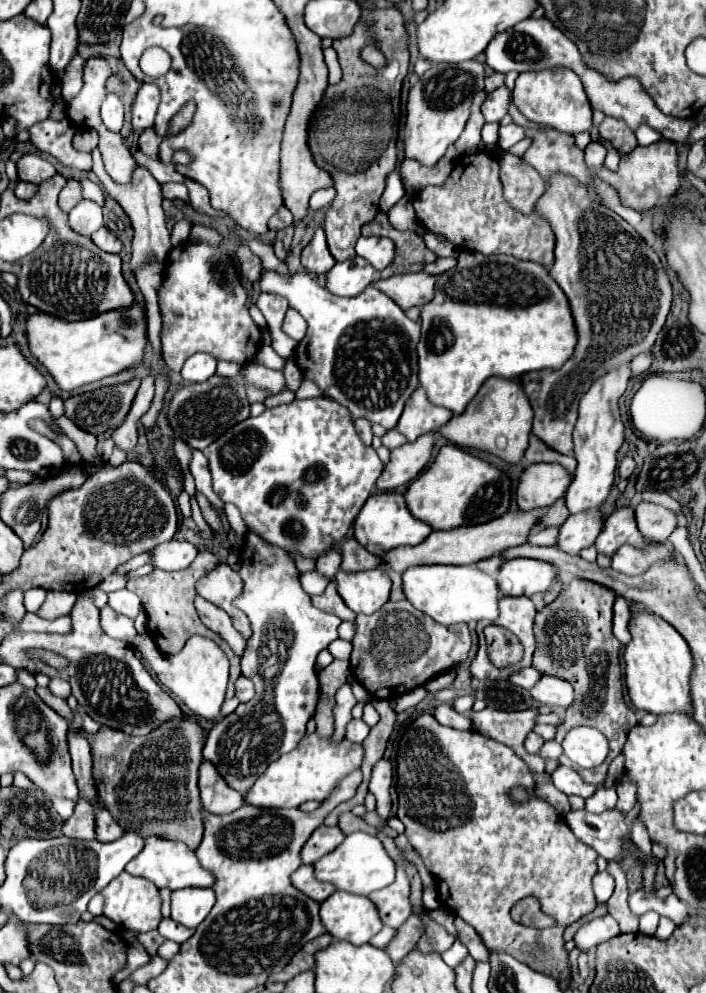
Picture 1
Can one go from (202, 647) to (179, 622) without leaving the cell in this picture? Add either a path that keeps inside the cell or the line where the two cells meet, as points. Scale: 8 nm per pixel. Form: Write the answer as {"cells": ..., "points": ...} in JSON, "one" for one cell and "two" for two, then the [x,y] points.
{"cells":"two","points":[[147,634],[150,635],[150,638],[156,642],[156,646],[165,655],[179,653],[191,637],[203,636],[212,639],[229,658],[229,677]]}

